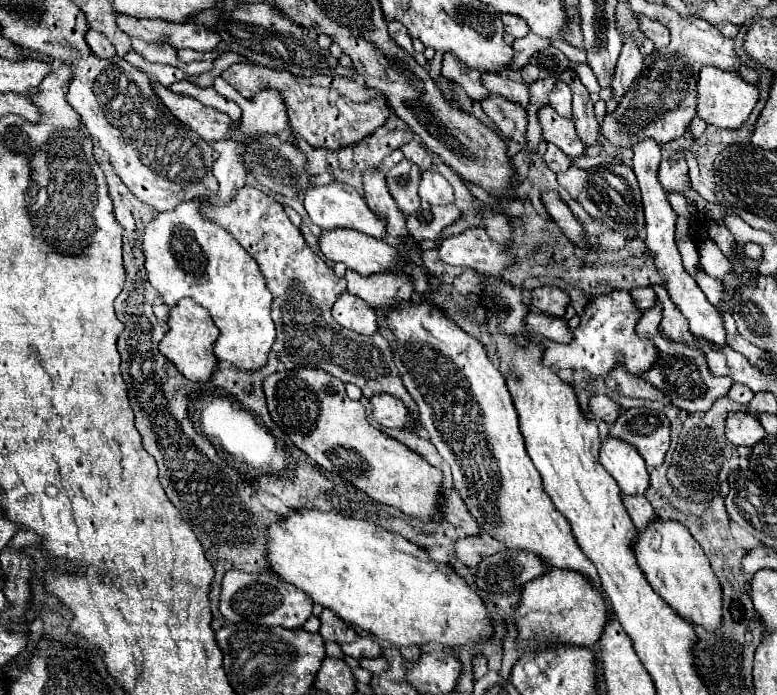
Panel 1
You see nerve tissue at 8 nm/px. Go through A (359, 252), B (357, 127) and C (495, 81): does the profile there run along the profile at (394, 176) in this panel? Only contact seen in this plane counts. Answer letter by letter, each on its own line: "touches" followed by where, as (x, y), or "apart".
A: apart
B: apart
C: apart

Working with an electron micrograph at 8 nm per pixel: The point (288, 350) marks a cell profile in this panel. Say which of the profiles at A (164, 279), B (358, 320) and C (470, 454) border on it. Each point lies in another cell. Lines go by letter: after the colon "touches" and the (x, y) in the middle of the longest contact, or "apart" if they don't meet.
A: touches (257, 264)
B: touches (344, 326)
C: touches (401, 377)

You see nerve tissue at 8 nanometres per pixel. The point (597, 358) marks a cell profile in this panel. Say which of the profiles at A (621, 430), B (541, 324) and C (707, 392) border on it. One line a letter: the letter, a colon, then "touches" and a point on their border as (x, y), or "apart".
A: apart
B: touches (560, 342)
C: touches (651, 342)

